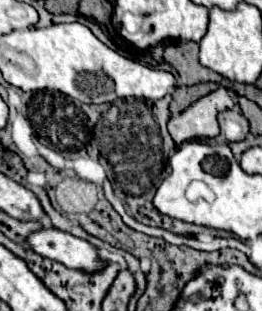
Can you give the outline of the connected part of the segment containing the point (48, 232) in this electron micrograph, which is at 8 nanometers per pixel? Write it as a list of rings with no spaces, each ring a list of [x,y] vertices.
[[[42,227],[38,231],[32,231],[26,237],[26,243],[34,253],[54,259],[72,269],[92,273],[102,267],[96,247],[92,247],[84,239],[78,239],[70,233],[54,229],[54,227]]]

